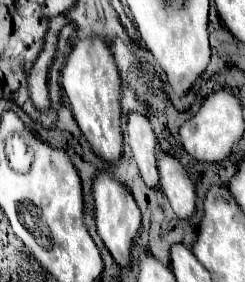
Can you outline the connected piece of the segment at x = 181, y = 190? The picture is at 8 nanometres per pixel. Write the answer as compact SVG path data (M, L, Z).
M158 152L158 174L160 174L160 190L168 196L176 216L178 218L192 216L196 208L196 192L184 166L174 156Z

